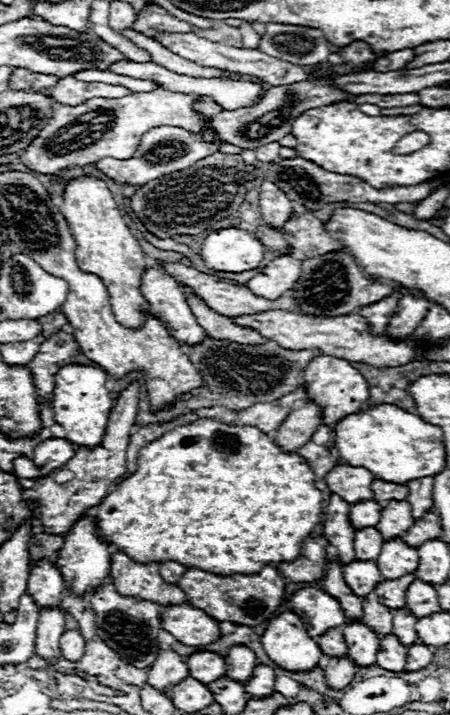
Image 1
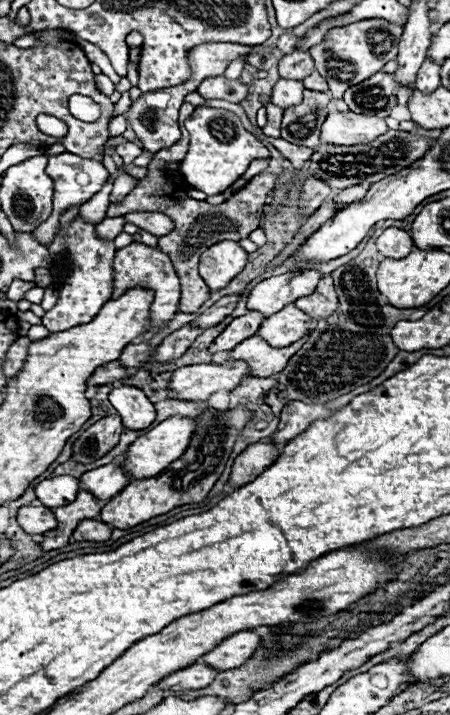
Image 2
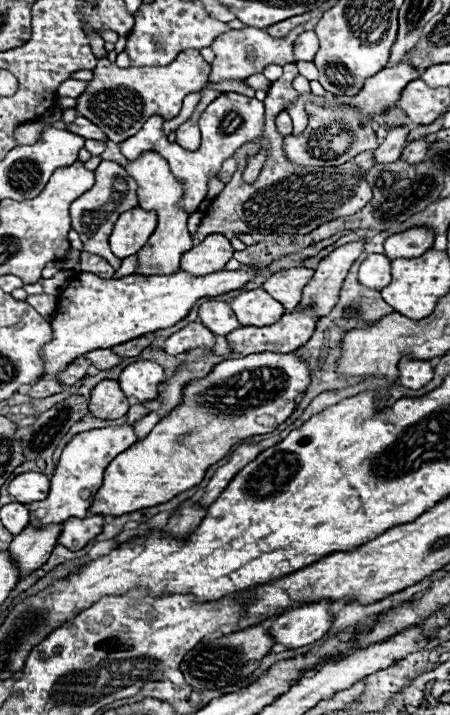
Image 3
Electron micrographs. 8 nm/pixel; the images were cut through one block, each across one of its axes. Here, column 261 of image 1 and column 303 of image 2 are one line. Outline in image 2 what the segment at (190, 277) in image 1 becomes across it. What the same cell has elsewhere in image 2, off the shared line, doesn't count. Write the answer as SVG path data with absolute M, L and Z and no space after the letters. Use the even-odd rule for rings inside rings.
M330 274L322 276L322 280L318 282L316 290L310 296L302 296L294 304L296 304L296 308L306 312L314 320L330 316L330 312L334 312L334 308L338 306L338 298L336 298Z

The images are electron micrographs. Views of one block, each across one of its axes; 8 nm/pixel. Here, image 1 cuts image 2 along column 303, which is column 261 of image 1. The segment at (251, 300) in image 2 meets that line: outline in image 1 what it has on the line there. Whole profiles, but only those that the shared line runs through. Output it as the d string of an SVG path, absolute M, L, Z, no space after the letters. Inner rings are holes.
M286 254L272 260L254 278L250 278L246 282L246 288L250 288L250 292L266 300L276 300L296 284L298 276L300 276L300 262Z

